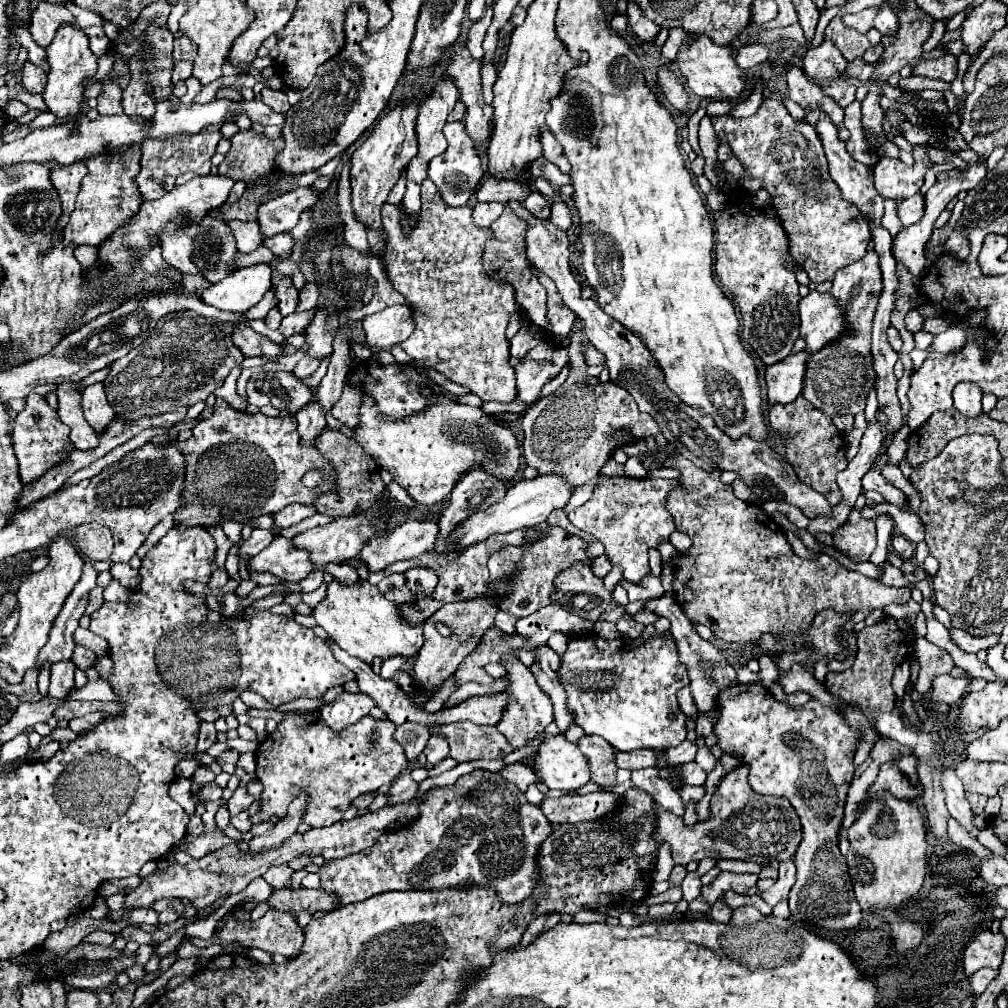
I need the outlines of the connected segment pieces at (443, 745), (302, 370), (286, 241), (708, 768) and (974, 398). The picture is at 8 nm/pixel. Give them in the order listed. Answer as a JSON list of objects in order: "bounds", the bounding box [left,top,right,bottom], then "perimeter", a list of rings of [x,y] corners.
[{"bounds":[425,735,449,767],"perimeter":[[[431,735],[425,747],[425,757],[427,757],[427,767],[437,765],[439,761],[443,761],[449,755],[449,745],[445,741],[445,737],[439,735]]]},{"bounds":[293,357,321,379],"perimeter":[[[303,357],[297,365],[295,365],[295,369],[293,369],[293,373],[299,377],[299,379],[305,379],[305,377],[309,377],[317,367],[319,367],[319,363],[321,363],[321,359],[313,359],[313,357]]]},{"bounds":[263,233,295,255],"perimeter":[[[281,233],[281,235],[275,235],[267,241],[263,241],[263,245],[273,253],[273,255],[289,255],[295,247],[295,239],[291,233]]]},{"bounds":[695,738,717,773],"perimeter":[[[697,738],[698,751],[695,762],[706,772],[710,773],[716,765],[717,759],[710,752],[710,748],[705,745],[705,738]]]},{"bounds":[953,383,983,417],"perimeter":[[[959,383],[953,391],[955,409],[965,417],[977,417],[981,413],[981,397],[983,397],[983,393],[977,385]]]}]

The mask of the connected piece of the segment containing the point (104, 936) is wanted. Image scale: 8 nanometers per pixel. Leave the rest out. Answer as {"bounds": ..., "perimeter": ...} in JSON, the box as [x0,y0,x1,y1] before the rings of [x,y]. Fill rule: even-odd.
{"bounds":[81,930,115,947],"perimeter":[[[97,930],[87,935],[83,941],[81,941],[81,943],[95,943],[109,947],[115,941],[115,939],[115,935]]]}

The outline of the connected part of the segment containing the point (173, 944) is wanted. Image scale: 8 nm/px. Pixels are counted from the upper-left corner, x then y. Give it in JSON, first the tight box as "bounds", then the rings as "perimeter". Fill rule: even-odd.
{"bounds":[155,926,186,959],"perimeter":[[[186,926],[178,929],[168,940],[156,946],[155,952],[161,959],[176,949],[176,947],[179,945],[179,941],[181,941],[183,938],[185,928]]]}

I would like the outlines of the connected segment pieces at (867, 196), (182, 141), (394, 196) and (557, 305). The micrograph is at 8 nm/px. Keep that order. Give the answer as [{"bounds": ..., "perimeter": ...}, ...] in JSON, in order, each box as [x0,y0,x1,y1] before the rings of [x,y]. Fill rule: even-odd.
[{"bounds":[815,109,883,221],"perimeter":[[[819,109],[819,121],[815,123],[815,131],[817,131],[817,135],[819,135],[821,143],[823,143],[823,149],[825,149],[827,161],[829,161],[829,175],[837,183],[837,187],[841,189],[843,197],[847,201],[853,201],[863,215],[871,215],[877,221],[881,221],[881,215],[883,215],[883,197],[879,197],[879,193],[875,193],[875,187],[873,187],[873,181],[871,181],[871,173],[867,171],[867,167],[863,163],[855,161],[847,153],[845,141],[841,141],[837,127],[831,123],[827,113],[823,113],[821,109]]]},{"bounds":[135,129,221,185],"perimeter":[[[201,129],[191,137],[167,137],[163,141],[143,141],[141,171],[135,177],[135,185],[175,185],[175,179],[187,171],[193,171],[195,175],[207,175],[219,139],[221,139],[219,129]]]},{"bounds":[387,175,405,203],"perimeter":[[[401,175],[399,181],[393,185],[393,189],[391,189],[387,201],[389,201],[389,203],[401,203],[403,195],[405,195],[405,175]]]},{"bounds":[533,267,573,337],"perimeter":[[[533,267],[535,277],[539,279],[539,283],[543,283],[543,287],[547,289],[547,323],[549,323],[549,331],[557,337],[569,337],[571,327],[573,327],[573,313],[571,309],[567,309],[557,293],[555,283],[543,275],[537,267]]]}]

